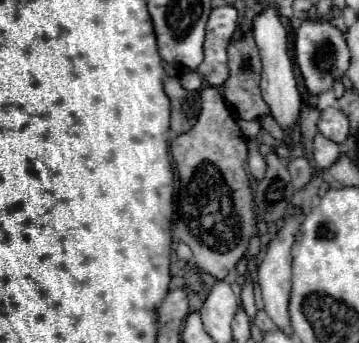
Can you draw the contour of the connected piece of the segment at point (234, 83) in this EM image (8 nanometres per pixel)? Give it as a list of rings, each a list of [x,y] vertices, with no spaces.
[[[246,33],[240,41],[228,45],[230,79],[224,83],[224,97],[236,107],[238,115],[246,121],[268,115],[258,81],[260,81],[260,57],[252,33]]]

